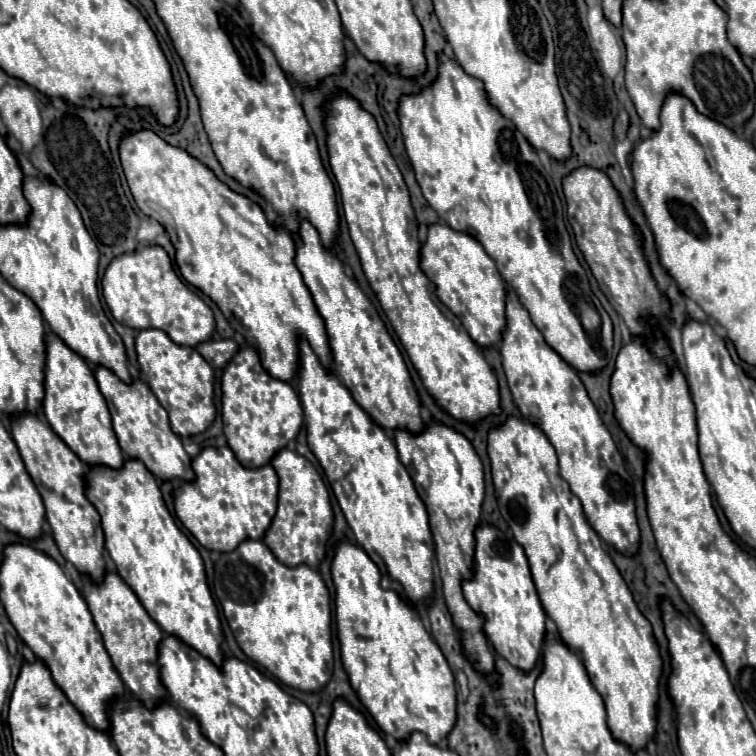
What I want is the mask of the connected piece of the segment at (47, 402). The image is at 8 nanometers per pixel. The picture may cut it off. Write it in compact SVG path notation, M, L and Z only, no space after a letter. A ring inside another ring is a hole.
M58 336L46 338L46 396L42 402L44 418L50 428L66 442L66 446L88 466L108 466L120 470L124 466L124 454L118 446L112 430L112 418L102 392L98 390L92 368L86 360L80 360Z

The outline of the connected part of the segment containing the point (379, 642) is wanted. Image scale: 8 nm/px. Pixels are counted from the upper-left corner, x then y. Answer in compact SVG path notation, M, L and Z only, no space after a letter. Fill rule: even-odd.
M348 540L340 542L336 548L332 578L336 586L336 626L342 664L356 696L384 734L390 734L396 740L408 740L412 732L422 732L432 744L440 744L456 724L456 688L452 670L448 668L440 648L436 648L432 636L426 632L418 612L394 590L380 586L382 576L376 564L360 546Z

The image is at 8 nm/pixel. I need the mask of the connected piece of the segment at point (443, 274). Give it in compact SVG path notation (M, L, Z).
M432 224L422 246L422 268L434 282L440 302L460 318L478 346L496 346L502 340L502 332L506 330L506 282L478 240L452 232L444 224Z

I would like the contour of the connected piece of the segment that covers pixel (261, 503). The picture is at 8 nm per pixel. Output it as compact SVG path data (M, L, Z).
M228 446L206 448L202 454L198 454L194 458L192 468L196 472L196 480L182 484L182 488L178 492L174 492L176 516L192 532L192 536L204 548L216 550L216 552L232 552L244 540L262 540L268 526L272 524L274 514L276 514L276 504L278 504L278 474L276 474L276 470L270 464L266 464L262 468L254 468L254 470L244 468L236 460L234 452Z

